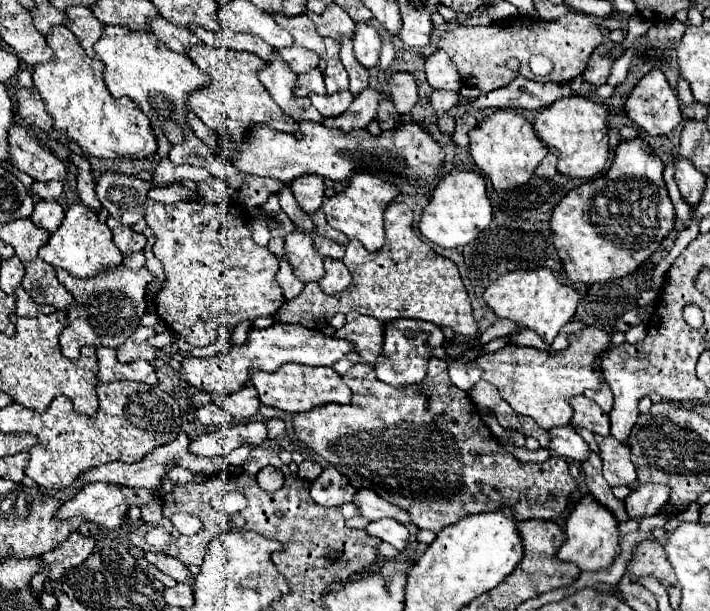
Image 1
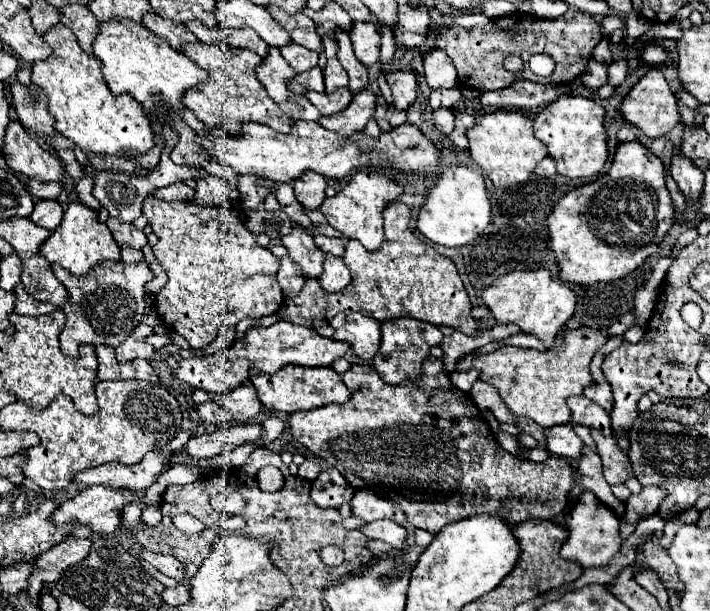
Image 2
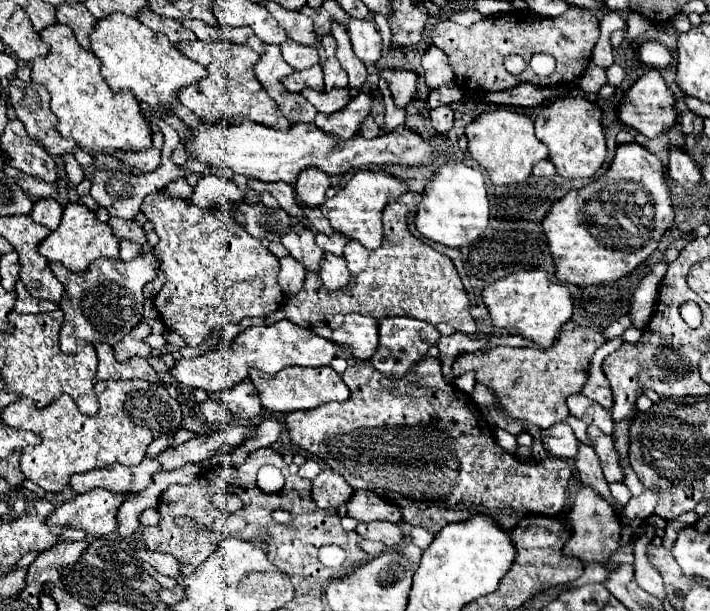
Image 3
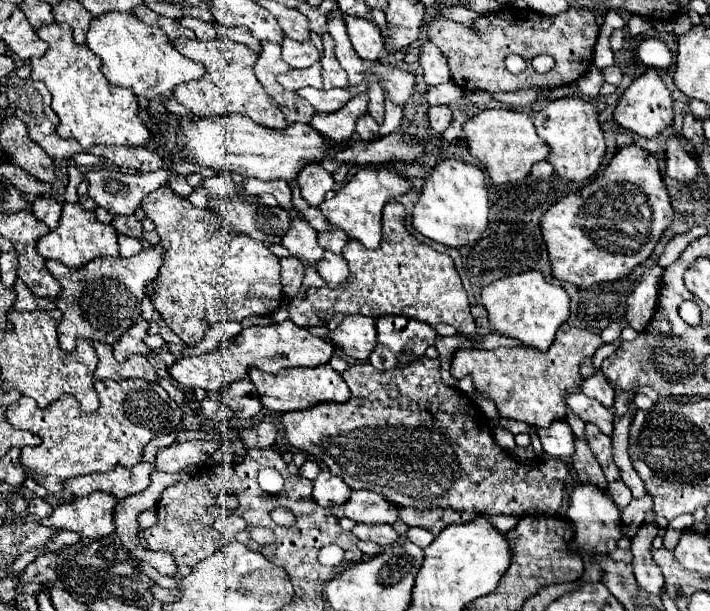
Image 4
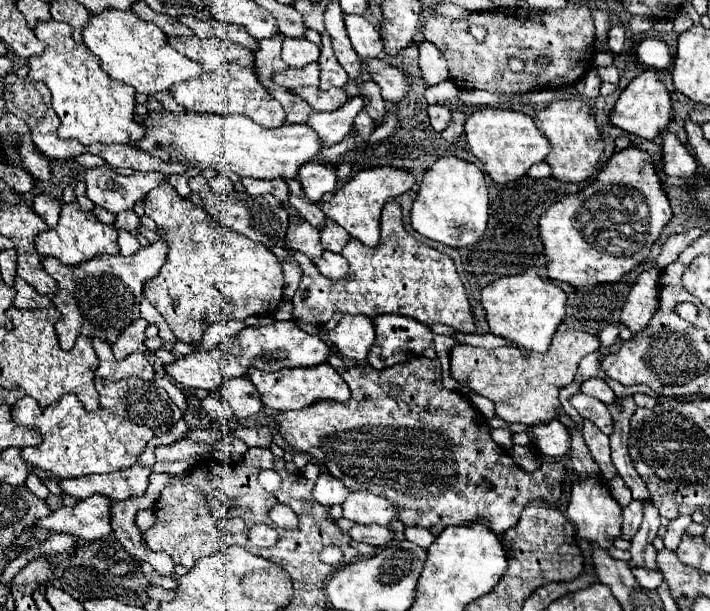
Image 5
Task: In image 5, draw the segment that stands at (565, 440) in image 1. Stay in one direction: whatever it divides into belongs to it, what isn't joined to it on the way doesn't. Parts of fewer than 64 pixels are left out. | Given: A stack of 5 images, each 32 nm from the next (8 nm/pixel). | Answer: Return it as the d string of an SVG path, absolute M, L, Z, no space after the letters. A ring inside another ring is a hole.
M558 420L528 428L528 436L530 440L534 440L540 454L544 456L564 456L570 452L568 430Z

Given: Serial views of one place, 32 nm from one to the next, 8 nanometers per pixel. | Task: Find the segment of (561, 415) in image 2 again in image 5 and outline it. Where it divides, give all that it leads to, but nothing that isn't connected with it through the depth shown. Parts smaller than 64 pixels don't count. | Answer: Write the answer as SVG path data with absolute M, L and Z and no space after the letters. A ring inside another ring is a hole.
M558 330L552 336L552 342L548 346L546 354L532 354L530 358L522 358L522 352L514 346L502 346L502 348L494 348L494 350L484 350L484 348L474 348L474 346L466 346L466 344L458 344L450 350L450 374L456 382L460 382L462 386L468 386L472 392L486 396L488 400L494 402L496 414L506 420L506 422L522 422L526 426L534 426L534 424L546 424L546 420L556 418L556 408L560 408L558 402L558 392L560 388L568 386L574 380L574 374L578 370L580 360L590 354L596 352L600 348L600 342L596 336L590 336L586 332L578 332L578 330Z

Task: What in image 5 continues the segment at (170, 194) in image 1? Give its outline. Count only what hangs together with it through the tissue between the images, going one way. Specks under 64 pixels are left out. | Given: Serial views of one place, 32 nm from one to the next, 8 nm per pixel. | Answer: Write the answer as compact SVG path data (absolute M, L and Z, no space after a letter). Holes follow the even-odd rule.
M188 168L184 174L174 174L174 176L170 176L168 182L176 188L176 192L178 192L180 196L188 196L188 194L190 194L188 180L190 180L192 176L198 176L198 174L200 174L198 168Z

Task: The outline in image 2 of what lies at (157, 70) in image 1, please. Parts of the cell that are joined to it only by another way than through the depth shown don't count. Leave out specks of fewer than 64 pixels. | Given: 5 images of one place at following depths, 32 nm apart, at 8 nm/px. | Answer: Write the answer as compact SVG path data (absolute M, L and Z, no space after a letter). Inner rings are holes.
M126 18L100 22L100 30L94 38L94 56L102 60L102 74L112 94L128 92L142 104L148 116L160 114L158 120L180 118L178 112L184 106L180 102L180 96L188 88L208 78L208 72L196 66L182 52L170 48L170 44L162 36L156 36L146 26Z

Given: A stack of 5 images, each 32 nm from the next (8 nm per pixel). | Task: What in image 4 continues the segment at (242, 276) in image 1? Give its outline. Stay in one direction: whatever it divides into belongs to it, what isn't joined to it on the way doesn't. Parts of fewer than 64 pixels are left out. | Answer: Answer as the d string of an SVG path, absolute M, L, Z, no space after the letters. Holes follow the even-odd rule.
M166 184L150 192L142 200L142 210L156 224L156 232L166 250L160 274L156 280L152 280L154 290L150 294L150 302L182 342L186 342L188 346L196 346L214 322L242 322L246 316L270 316L280 308L280 262L264 244L238 234L230 224L224 224L224 220L220 220L210 210L194 208L188 198L180 198Z

